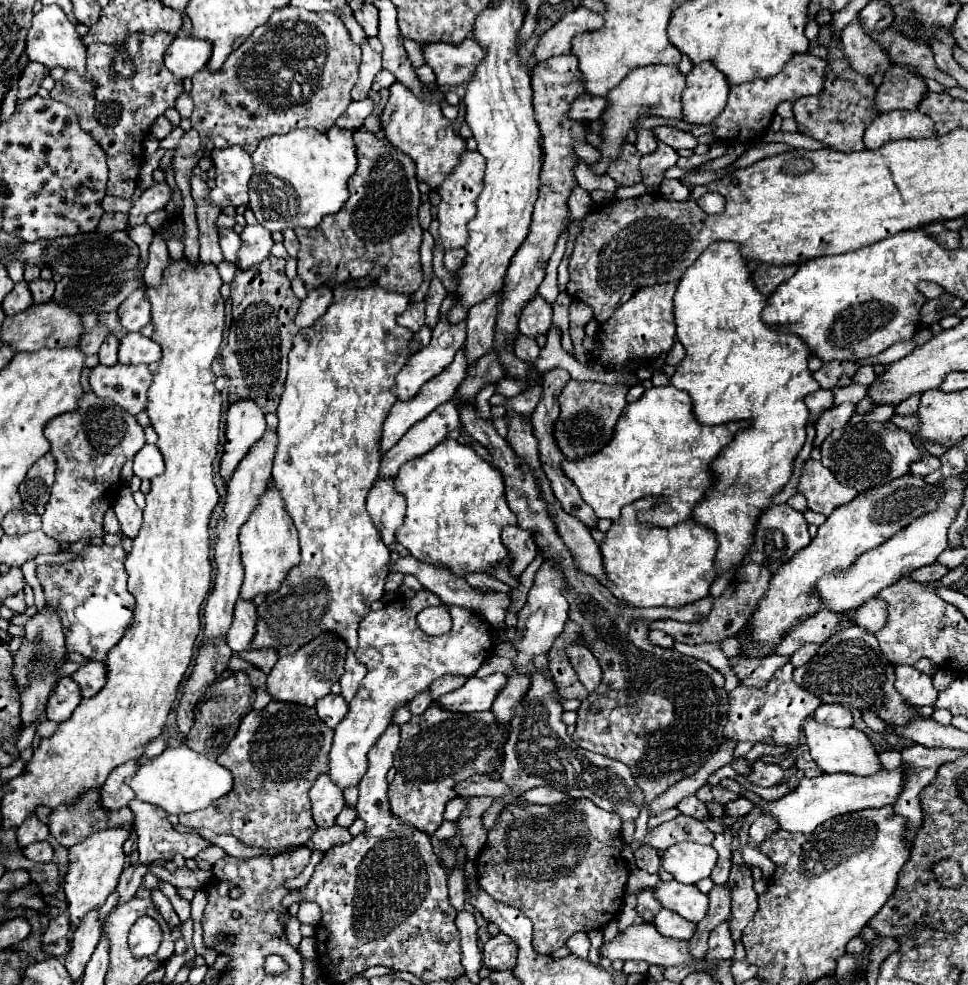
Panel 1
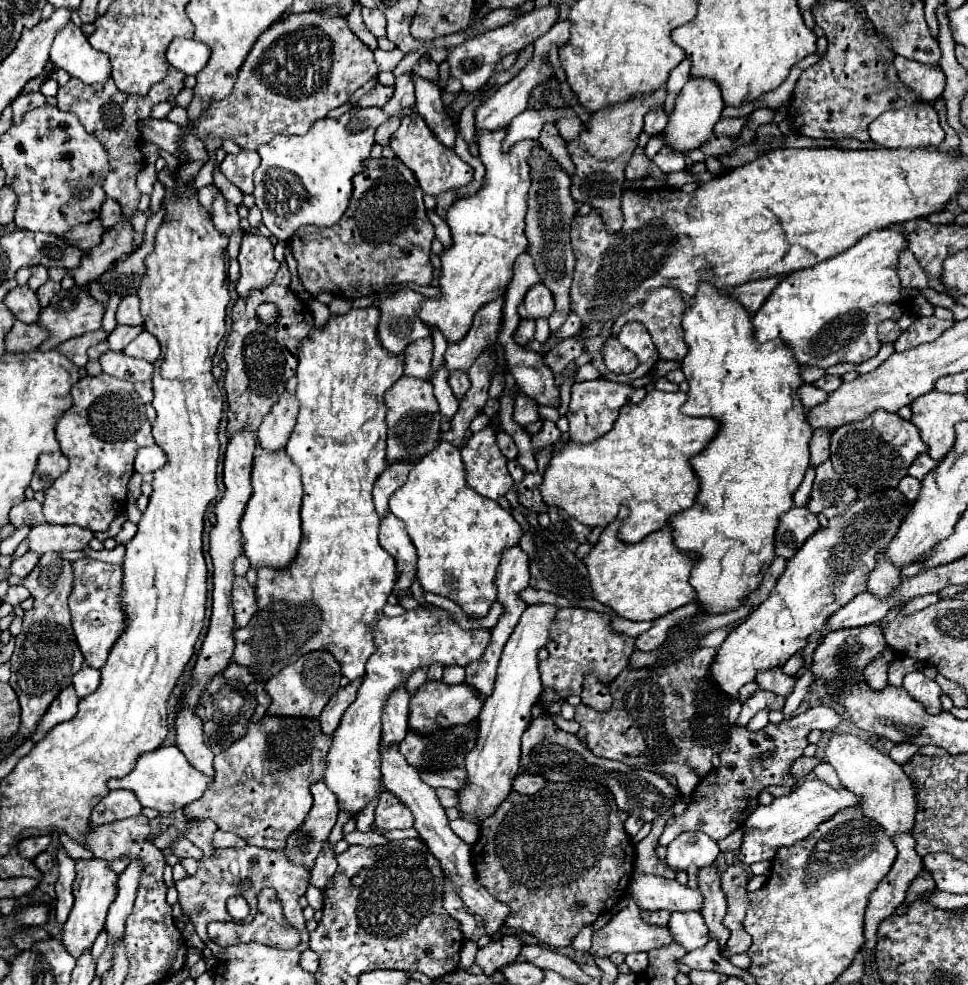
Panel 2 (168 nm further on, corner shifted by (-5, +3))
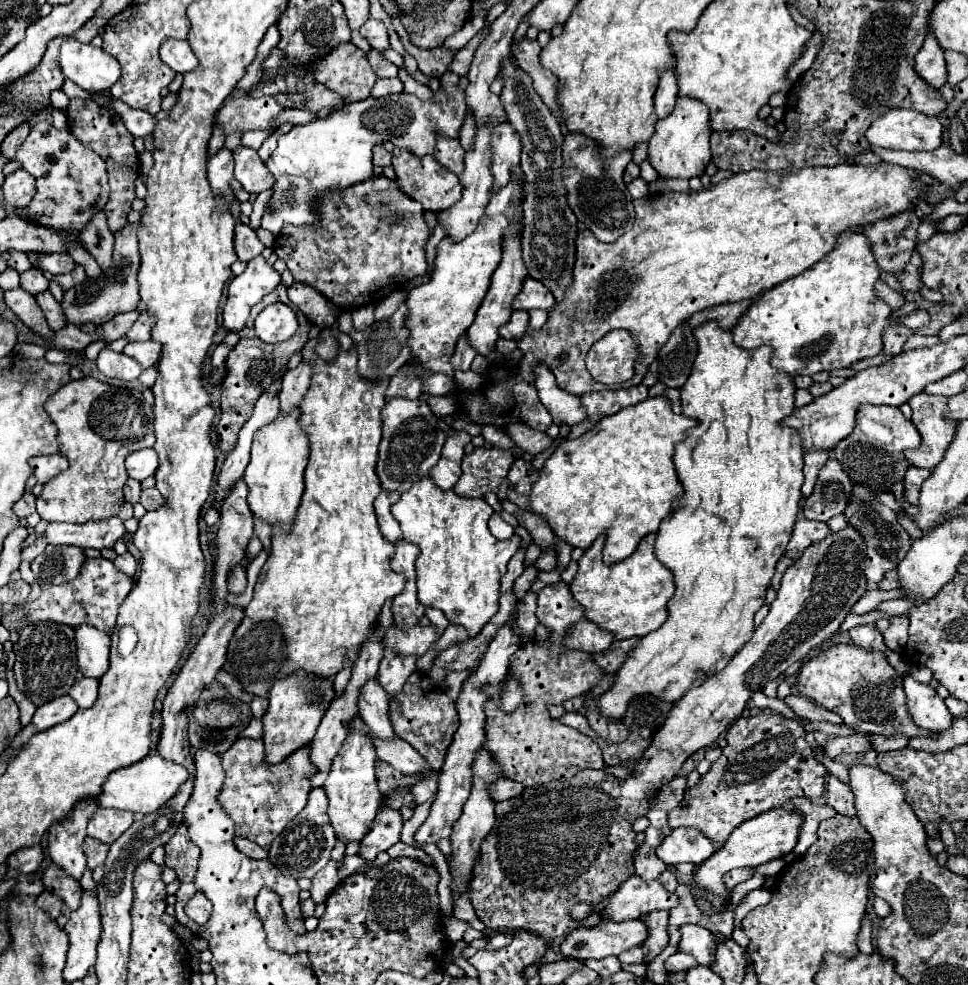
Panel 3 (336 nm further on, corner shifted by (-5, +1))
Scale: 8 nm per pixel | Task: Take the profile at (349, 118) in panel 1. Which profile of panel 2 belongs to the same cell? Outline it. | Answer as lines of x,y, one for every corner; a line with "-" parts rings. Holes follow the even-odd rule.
377,84
375,88
371,88
371,90
359,100
357,106
361,106
361,108
367,108
367,106
379,106
379,108
383,108
383,106
387,104
387,100
391,100
393,92
395,92
393,86

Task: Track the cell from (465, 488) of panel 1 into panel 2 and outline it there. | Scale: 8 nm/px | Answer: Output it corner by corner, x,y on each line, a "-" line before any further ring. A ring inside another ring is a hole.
441,442
435,452
417,462
407,482
391,496
389,510
405,522
417,548
417,578
423,592
453,600
469,618
487,616
497,596
495,572
503,548
519,544
523,532
495,500
483,498
467,486
459,450

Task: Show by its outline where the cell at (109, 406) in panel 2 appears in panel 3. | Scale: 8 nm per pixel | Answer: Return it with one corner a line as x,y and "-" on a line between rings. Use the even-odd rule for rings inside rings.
85,376
83,380
73,380
67,386
63,386
57,394
53,394
45,402
45,410
55,422
59,434
59,452
69,460
69,470
59,474
59,478
53,478
43,486
41,496
37,496
37,514
45,522
73,522
73,524
85,524
89,520
103,520
119,514
123,500
123,486
127,482
127,470
125,470
125,458
141,448
149,448
155,444
153,436
153,410
145,402
139,390
135,388
113,388
97,378

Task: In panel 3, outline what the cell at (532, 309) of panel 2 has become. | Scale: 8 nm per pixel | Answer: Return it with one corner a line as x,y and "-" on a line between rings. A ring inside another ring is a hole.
527,278
525,284
523,284
523,290
519,292
519,298
515,298
515,310
551,310
555,306
555,300
553,300
553,294
541,284
541,282
535,282
533,278

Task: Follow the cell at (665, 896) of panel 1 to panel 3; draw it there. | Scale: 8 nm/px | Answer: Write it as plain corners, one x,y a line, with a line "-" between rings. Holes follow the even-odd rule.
633,874
613,898
607,898
607,906
603,906
601,916
607,920
629,920
641,918
653,910
671,910
679,906
679,896
675,892
667,892
659,880
643,880
641,876

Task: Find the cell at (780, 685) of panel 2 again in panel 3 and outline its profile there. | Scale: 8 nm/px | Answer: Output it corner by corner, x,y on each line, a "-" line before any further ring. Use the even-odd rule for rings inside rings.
787,696
787,698
783,698
783,702
797,714
797,716
801,716
801,718
807,718
807,720
811,720
811,722
833,722
833,724
843,724
841,722
841,718
839,716
835,716
833,712
829,712
829,710
823,710
823,708
819,708
817,704
813,704
813,702
809,702
807,698
801,698
801,696

